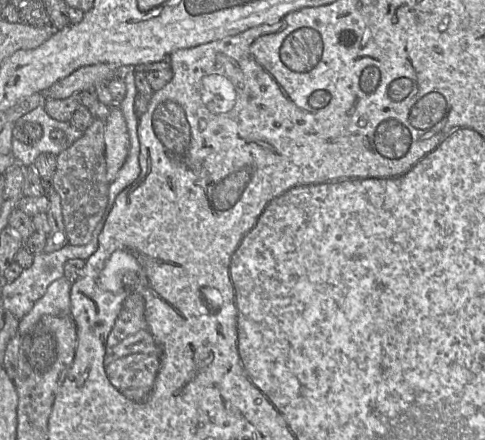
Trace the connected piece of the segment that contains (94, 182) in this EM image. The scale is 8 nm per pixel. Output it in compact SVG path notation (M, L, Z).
M94 119L78 140L57 155L52 187L61 199L68 243L75 246L86 245L92 240L93 231L108 204L110 183L106 177L104 135L105 121Z

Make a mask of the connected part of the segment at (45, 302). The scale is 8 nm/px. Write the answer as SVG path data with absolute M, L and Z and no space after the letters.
M66 277L53 281L18 325L18 334L26 334L45 315L70 316L71 302L70 291L72 282Z

